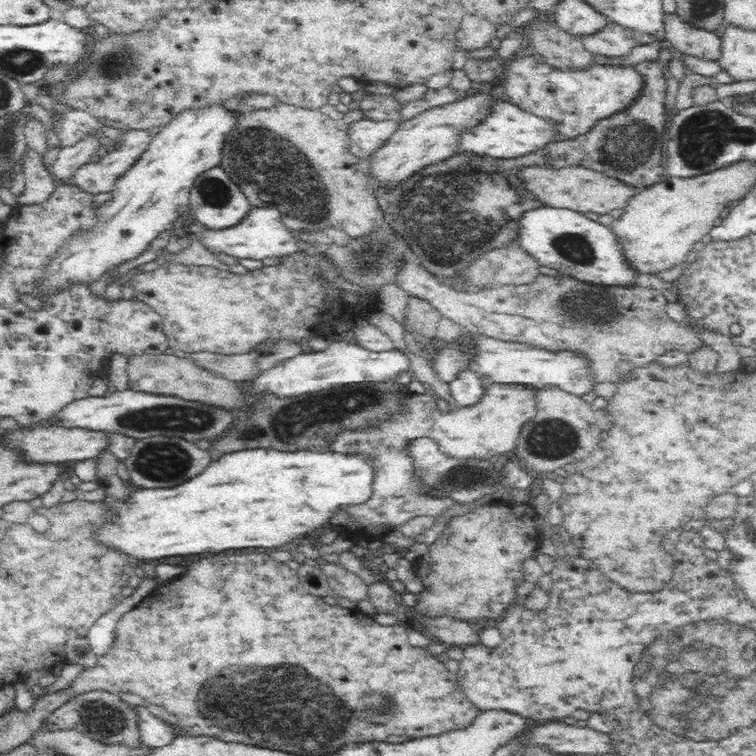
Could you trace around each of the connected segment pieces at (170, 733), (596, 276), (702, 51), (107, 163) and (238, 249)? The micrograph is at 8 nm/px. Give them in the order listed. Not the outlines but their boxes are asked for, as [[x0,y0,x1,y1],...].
[[136,705,178,749],[511,205,638,286],[664,13,721,61],[72,129,153,195],[186,207,301,260]]

